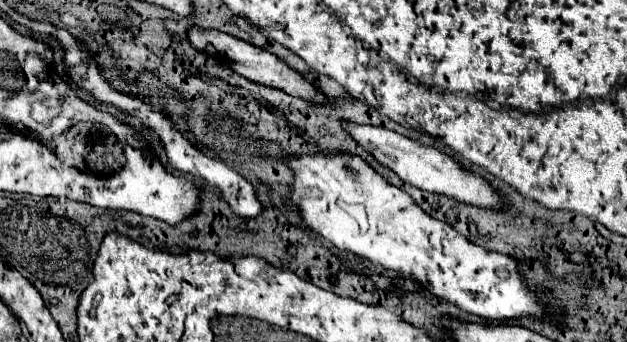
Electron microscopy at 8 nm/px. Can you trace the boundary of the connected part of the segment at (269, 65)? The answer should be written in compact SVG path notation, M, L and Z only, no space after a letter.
M190 26L186 36L188 36L190 44L200 52L204 52L208 44L212 44L216 54L218 54L218 58L224 60L234 72L238 72L240 76L244 76L248 80L280 88L280 90L284 90L284 92L288 92L292 96L298 96L298 98L304 98L304 100L310 100L310 102L324 102L324 96L308 80L304 80L296 70L292 70L278 56L266 52L264 48L252 46L252 44L248 44L248 42L240 40L240 38L234 38L234 36L226 34L226 32L220 32L220 30L208 30L208 28L198 28L198 26Z

